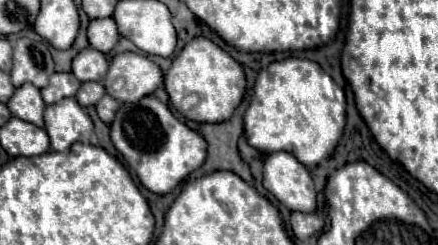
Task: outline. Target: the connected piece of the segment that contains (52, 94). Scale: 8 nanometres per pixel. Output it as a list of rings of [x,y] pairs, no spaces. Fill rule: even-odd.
[[[54,73],[50,77],[50,83],[42,89],[44,103],[58,103],[64,97],[74,97],[80,87],[80,81],[74,77],[74,73]]]

